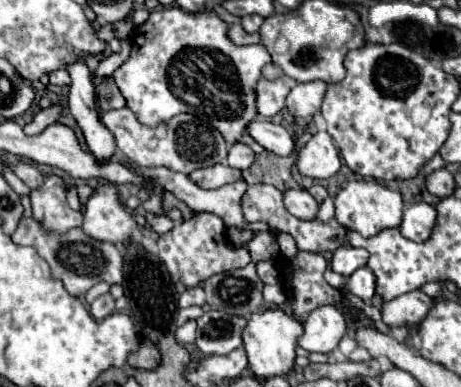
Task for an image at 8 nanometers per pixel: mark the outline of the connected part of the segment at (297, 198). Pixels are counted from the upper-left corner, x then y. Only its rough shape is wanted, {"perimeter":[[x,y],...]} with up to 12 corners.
{"perimeter":[[305,189],[287,191],[285,207],[297,219],[317,219],[319,203]]}

